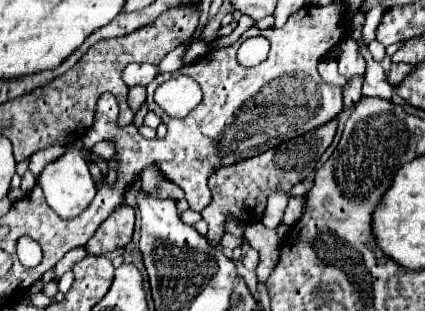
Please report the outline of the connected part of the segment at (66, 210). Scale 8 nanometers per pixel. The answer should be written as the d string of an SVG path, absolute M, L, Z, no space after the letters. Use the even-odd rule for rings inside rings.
M79 142L79 146L69 148L67 156L61 156L59 160L49 162L37 176L37 182L39 182L39 186L41 186L43 194L45 194L47 204L61 218L75 218L75 216L79 216L91 204L91 200L95 196L95 182L93 182L93 176L89 174L89 168L85 164L83 152L89 152L89 150L85 150L85 146Z

